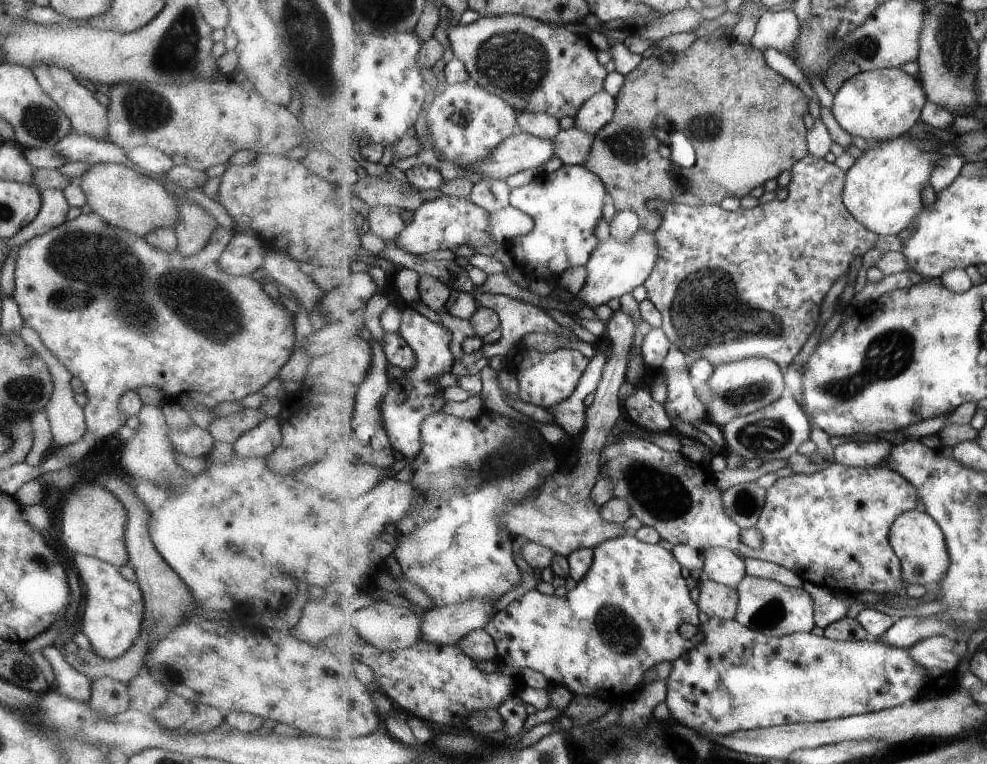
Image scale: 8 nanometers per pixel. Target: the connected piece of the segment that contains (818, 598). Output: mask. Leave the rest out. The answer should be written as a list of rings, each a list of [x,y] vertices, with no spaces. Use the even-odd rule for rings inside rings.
[[[806,582],[804,589],[815,596],[817,623],[823,629],[848,616],[850,600],[837,597],[828,587],[813,582]]]

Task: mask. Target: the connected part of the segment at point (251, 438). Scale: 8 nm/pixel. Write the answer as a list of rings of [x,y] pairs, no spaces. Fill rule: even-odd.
[[[266,417],[258,426],[234,441],[234,454],[249,459],[266,458],[282,442],[283,434],[278,417]]]

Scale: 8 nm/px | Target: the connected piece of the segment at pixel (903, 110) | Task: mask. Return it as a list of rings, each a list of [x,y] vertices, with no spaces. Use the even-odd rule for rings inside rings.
[[[900,67],[864,71],[848,79],[836,94],[833,114],[852,136],[864,137],[869,143],[900,138],[922,126],[922,110],[929,95],[923,81]]]

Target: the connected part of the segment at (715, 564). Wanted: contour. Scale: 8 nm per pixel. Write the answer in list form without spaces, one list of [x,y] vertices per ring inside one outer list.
[[[714,547],[705,553],[705,571],[715,581],[738,588],[748,575],[746,558],[735,550]]]

